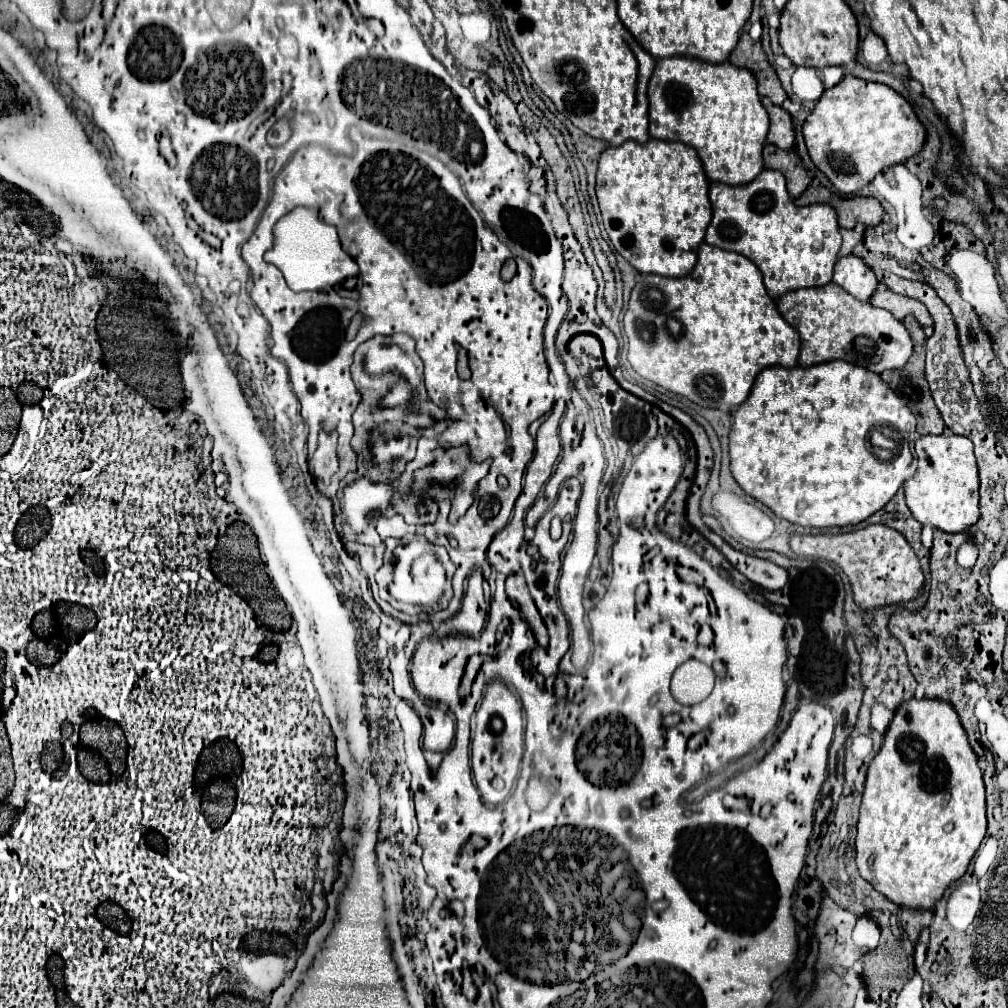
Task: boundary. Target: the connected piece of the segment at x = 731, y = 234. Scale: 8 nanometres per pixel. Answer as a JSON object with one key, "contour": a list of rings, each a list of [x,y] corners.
{"contour":[[[765,168],[753,182],[741,186],[711,182],[709,200],[713,206],[713,220],[707,228],[705,242],[739,252],[755,262],[771,298],[779,298],[789,290],[825,286],[831,282],[831,276],[835,284],[857,300],[869,300],[875,292],[877,278],[859,256],[849,254],[837,260],[841,234],[833,208],[829,204],[795,206],[787,194],[785,176],[781,176],[781,172]]]}

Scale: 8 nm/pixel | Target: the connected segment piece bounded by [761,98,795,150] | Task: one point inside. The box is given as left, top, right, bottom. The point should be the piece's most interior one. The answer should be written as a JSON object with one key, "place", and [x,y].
{"place":[780,130]}

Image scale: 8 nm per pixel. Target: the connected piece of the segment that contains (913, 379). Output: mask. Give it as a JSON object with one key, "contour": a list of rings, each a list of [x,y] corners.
{"contour":[[[905,316],[903,320],[905,328],[909,330],[911,338],[913,338],[913,344],[915,344],[915,350],[909,358],[909,362],[903,366],[903,368],[897,368],[897,370],[889,370],[889,372],[883,372],[881,378],[891,386],[895,388],[895,392],[909,404],[909,408],[913,410],[913,414],[917,416],[917,434],[925,436],[925,434],[941,434],[945,430],[945,422],[939,414],[939,408],[935,406],[933,398],[931,398],[931,392],[929,392],[929,386],[927,386],[927,380],[925,380],[925,332],[921,328],[921,324],[913,318],[913,316]]]}

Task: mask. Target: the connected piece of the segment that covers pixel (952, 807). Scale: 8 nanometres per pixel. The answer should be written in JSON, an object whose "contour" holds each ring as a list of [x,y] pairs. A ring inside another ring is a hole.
{"contour":[[[911,698],[903,702],[895,710],[881,750],[867,770],[855,840],[859,874],[897,906],[933,908],[945,888],[967,872],[971,858],[985,838],[985,828],[983,772],[977,766],[977,754],[969,746],[955,708],[939,698]],[[947,796],[949,810],[943,808]]]}

